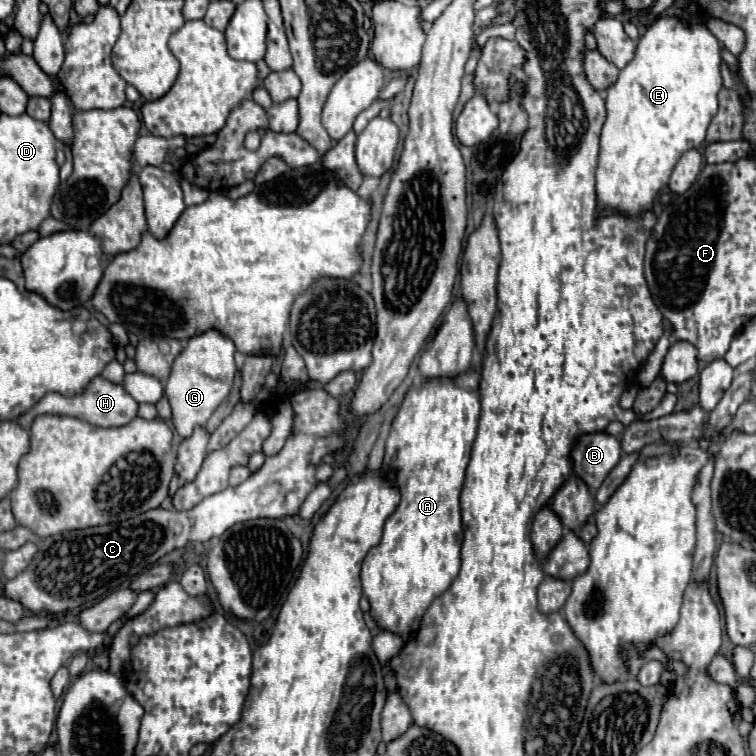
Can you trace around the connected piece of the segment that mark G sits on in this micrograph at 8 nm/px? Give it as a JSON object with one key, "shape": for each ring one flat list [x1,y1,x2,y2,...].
{"shape":[[210,329,198,337,192,337,186,349,176,357,172,373,166,381,166,397,172,405,172,423,180,437,190,437,196,427,204,427,216,407,230,395,236,373,234,353,234,343]]}

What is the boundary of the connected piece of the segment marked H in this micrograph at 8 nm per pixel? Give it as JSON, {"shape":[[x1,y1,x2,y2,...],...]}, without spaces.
{"shape":[[94,377,88,387,80,393,80,395,72,395,72,397,66,397,66,395,60,395,60,393,48,393,44,395,44,399,40,399,40,403,36,403,34,407,30,407,24,415,18,417,18,423,24,427,24,429,30,429,32,421,38,417,38,415,44,415,44,413,52,413,52,415,68,415,68,417,78,417,82,421,88,421,92,425,98,425,98,427,120,427,120,425,126,425,130,423,136,415,138,415,138,403,124,391,122,385,118,383,112,383,104,377]]}

